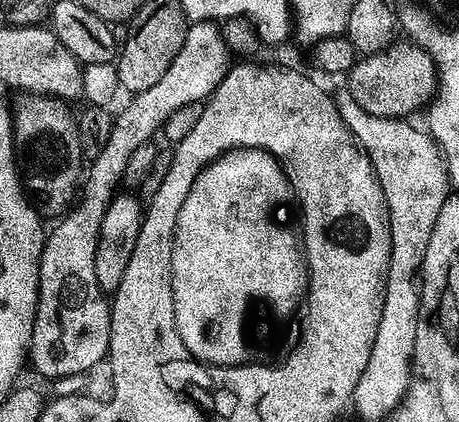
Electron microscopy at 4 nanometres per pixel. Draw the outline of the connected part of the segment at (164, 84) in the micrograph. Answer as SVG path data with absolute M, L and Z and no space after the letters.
M209 20L191 23L186 30L184 46L180 46L180 54L172 58L172 66L164 70L164 78L160 78L156 86L148 86L148 90L133 93L129 97L130 101L123 106L122 113L114 116L112 134L108 134L104 150L100 150L100 154L89 161L76 203L55 223L59 224L51 232L49 229L42 246L38 271L38 309L28 353L29 363L34 363L40 375L50 380L58 380L61 376L78 376L107 359L110 350L110 300L96 282L96 242L100 238L100 222L104 222L104 210L108 210L115 196L119 195L120 185L126 178L124 169L128 167L128 158L132 158L132 150L151 143L155 139L154 135L159 135L162 125L168 122L168 118L172 118L172 114L176 114L176 110L180 110L180 106L203 102L210 97L231 67L232 53L221 27Z

